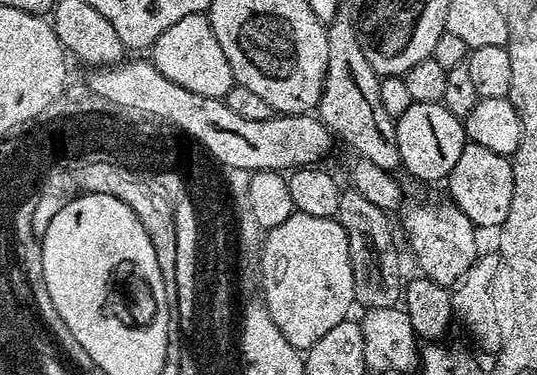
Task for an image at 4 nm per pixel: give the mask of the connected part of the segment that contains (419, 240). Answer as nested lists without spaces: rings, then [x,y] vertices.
[[[444,199],[420,201],[410,207],[405,206],[401,215],[408,245],[423,276],[450,289],[460,283],[468,270],[477,264],[480,257],[477,226],[453,202]]]

